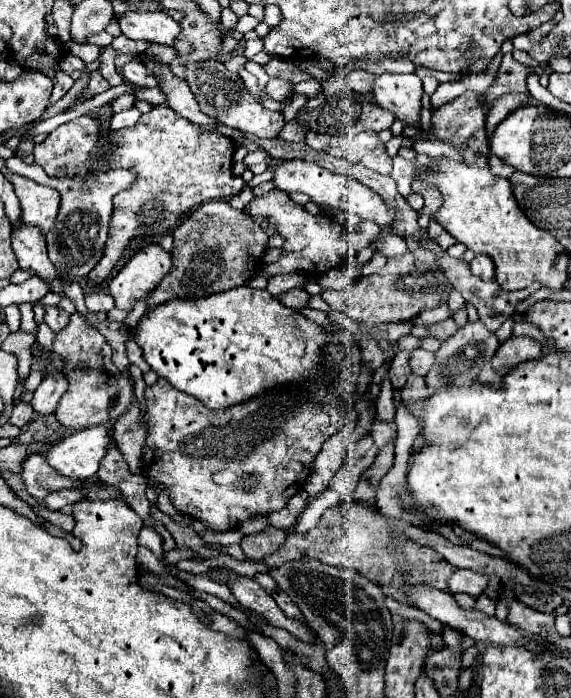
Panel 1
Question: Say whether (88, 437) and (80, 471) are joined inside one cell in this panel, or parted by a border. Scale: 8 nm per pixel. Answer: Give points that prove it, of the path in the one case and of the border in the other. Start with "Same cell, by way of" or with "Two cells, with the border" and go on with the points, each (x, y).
Same cell, by way of (86, 462), (84, 471)

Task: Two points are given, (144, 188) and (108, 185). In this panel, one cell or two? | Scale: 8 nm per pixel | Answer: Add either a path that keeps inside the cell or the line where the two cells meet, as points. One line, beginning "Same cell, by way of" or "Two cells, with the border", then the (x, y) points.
Two cells, with the border (107, 240), (113, 213), (112, 201), (114, 201), (114, 197), (117, 194), (130, 190), (134, 186), (136, 170), (103, 170), (100, 167)

